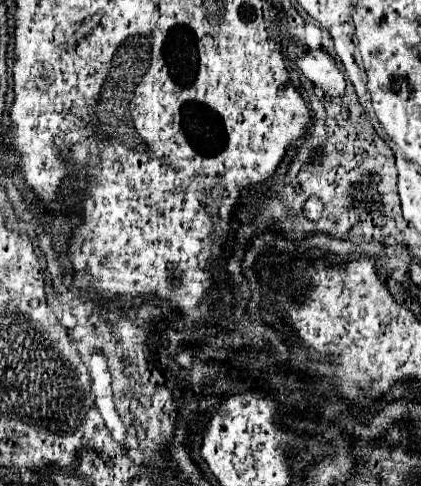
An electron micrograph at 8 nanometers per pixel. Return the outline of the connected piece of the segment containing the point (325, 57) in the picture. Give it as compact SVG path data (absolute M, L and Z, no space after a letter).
M309 51L301 59L297 59L301 73L319 89L325 91L327 97L339 97L345 91L345 77L335 65L333 57L323 51Z

